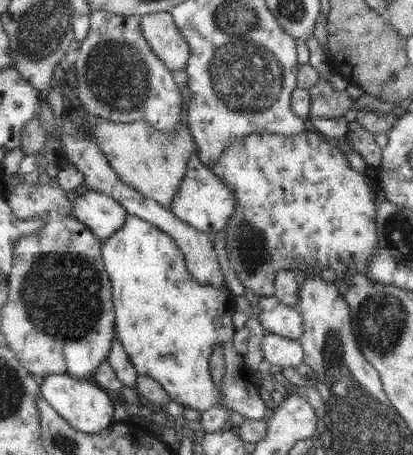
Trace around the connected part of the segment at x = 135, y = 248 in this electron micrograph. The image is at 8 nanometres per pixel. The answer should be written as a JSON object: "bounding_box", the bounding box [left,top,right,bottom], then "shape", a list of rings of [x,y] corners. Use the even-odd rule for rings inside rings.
{"bounding_box":[103,214,272,419],"shape":[[[127,214],[126,224],[122,229],[119,229],[106,243],[103,243],[103,260],[105,263],[105,268],[108,270],[109,277],[113,283],[113,295],[116,297],[116,337],[123,343],[131,362],[135,365],[136,371],[139,375],[147,375],[156,379],[158,383],[162,384],[162,387],[168,392],[171,399],[184,407],[190,409],[199,410],[200,413],[206,412],[214,406],[222,406],[228,409],[229,412],[237,412],[242,415],[242,417],[250,419],[267,419],[271,414],[272,408],[269,402],[264,401],[260,397],[260,391],[258,391],[258,383],[256,379],[255,371],[247,364],[244,359],[244,355],[236,353],[234,348],[234,333],[236,333],[236,327],[232,323],[232,315],[234,311],[237,311],[235,304],[235,295],[232,295],[230,290],[226,287],[214,287],[210,285],[202,285],[191,273],[187,266],[187,261],[184,257],[184,252],[180,249],[180,246],[173,240],[173,237],[169,234],[152,225],[151,222],[144,221],[144,219],[131,214]],[[221,347],[223,349],[223,354],[225,355],[227,370],[225,377],[221,383],[215,383],[213,380],[213,375],[211,372],[211,357],[213,353]]]}

